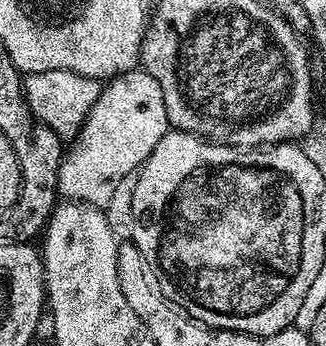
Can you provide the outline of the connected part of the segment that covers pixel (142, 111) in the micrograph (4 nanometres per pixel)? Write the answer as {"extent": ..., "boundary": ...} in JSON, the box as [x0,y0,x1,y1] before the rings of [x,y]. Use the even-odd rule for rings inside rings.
{"extent":[58,69,170,208],"boundary":[[[134,69],[108,80],[102,86],[94,107],[87,113],[81,130],[72,140],[73,148],[70,151],[68,148],[64,152],[59,169],[58,192],[66,200],[105,208],[111,201],[111,193],[115,193],[115,185],[119,185],[123,177],[134,174],[141,164],[147,161],[147,157],[151,157],[155,145],[163,141],[163,137],[170,129],[167,109],[163,105],[163,89],[159,89],[159,81],[155,81],[151,73],[143,69]]]}

